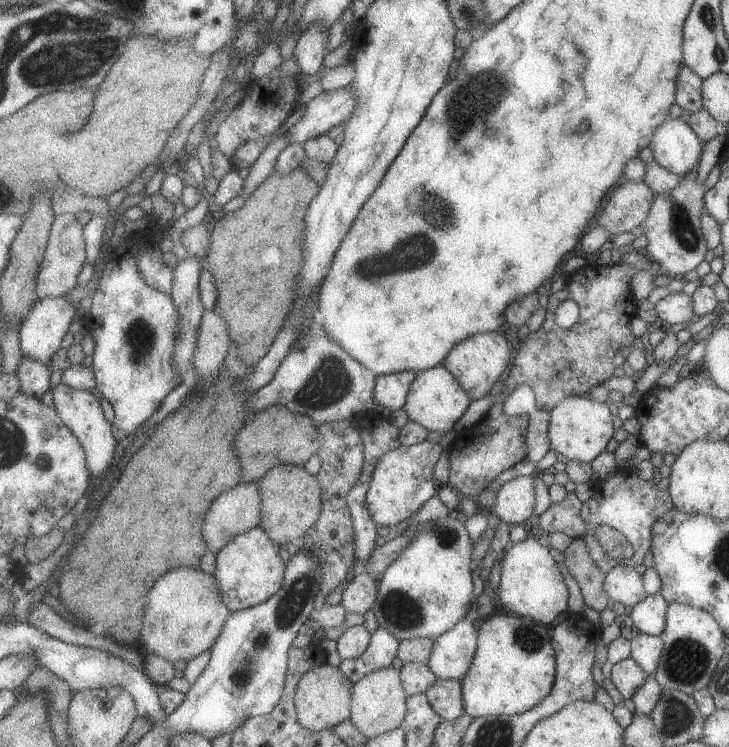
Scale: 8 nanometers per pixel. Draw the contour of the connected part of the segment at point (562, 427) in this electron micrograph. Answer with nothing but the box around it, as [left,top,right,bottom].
[548,397,614,463]

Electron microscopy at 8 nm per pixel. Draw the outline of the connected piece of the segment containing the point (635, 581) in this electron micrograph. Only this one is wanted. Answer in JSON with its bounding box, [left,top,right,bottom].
[603,563,647,607]

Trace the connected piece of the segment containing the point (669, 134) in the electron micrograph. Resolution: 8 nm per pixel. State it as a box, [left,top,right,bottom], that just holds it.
[650,117,705,178]

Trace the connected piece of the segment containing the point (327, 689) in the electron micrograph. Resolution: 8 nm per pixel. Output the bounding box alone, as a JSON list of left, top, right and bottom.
[297,662,355,731]

